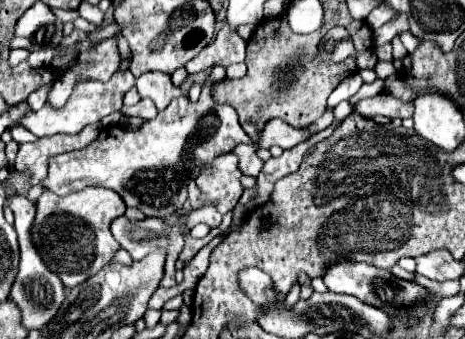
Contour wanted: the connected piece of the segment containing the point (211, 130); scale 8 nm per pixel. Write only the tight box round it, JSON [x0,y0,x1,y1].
[43,67,331,219]

